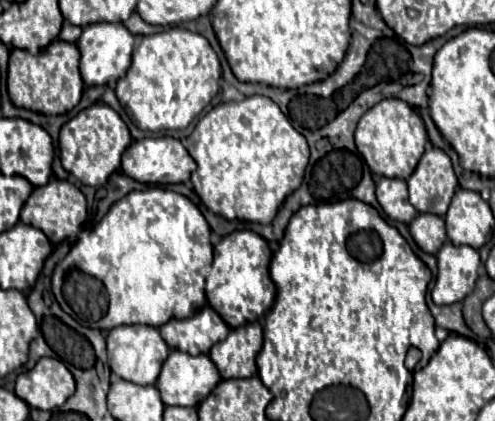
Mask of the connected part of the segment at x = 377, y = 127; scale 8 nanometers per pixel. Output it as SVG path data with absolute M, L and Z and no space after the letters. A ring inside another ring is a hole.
M391 97L379 101L361 117L355 131L355 143L373 173L383 177L407 179L415 171L417 161L423 155L423 147L427 143L427 131L423 119L411 109L409 103Z

